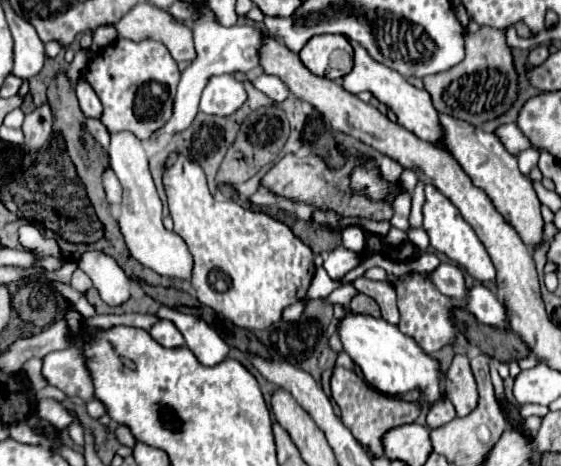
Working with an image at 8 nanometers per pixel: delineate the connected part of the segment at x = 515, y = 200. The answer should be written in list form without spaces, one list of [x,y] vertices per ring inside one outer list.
[[[438,114],[438,120],[442,126],[440,146],[458,160],[462,170],[470,176],[472,184],[482,188],[490,196],[494,208],[506,218],[508,224],[516,228],[524,244],[530,248],[538,244],[542,240],[542,226],[544,226],[544,220],[540,216],[540,200],[534,192],[532,180],[520,172],[516,156],[512,156],[504,148],[504,144],[496,134],[488,134],[482,128],[474,128],[472,124],[466,124],[464,120],[446,114]]]

